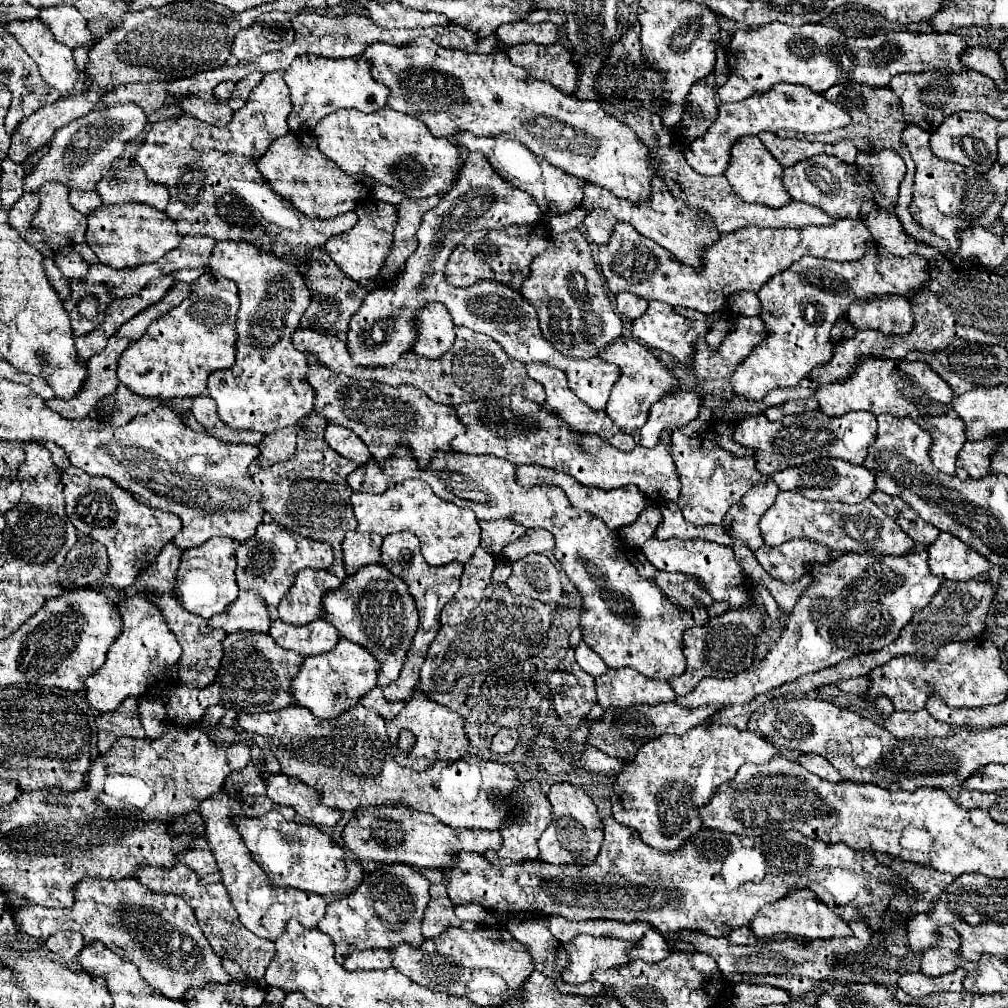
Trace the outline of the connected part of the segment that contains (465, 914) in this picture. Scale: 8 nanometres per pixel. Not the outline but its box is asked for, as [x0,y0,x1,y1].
[455,903,487,923]

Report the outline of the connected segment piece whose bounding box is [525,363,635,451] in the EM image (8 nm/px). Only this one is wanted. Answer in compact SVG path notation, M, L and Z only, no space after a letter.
M527 363L527 375L535 381L539 381L543 387L545 387L545 393L547 393L547 407L557 413L563 421L567 421L573 429L581 431L581 433L595 433L599 435L603 441L611 443L613 447L617 447L619 451L631 451L635 447L635 441L631 435L625 435L619 427L615 427L615 423L611 423L611 419L607 417L605 411L593 411L587 403L583 403L569 387L567 387L567 379L565 375L555 369L555 367L549 367L545 363Z

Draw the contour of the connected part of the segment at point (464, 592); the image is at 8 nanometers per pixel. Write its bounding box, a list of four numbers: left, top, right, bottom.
[440,547,493,625]

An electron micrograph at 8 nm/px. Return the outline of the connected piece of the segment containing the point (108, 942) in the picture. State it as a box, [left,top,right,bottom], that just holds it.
[15,879,231,1001]

